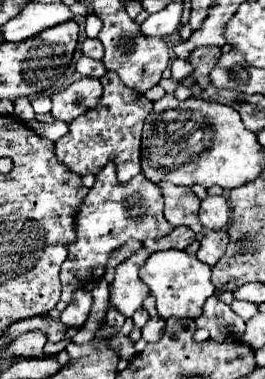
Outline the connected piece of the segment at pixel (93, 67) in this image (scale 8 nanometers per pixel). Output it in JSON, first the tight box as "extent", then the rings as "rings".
{"extent":[75,56,107,78],"rings":[[[81,56],[75,64],[75,70],[81,74],[81,76],[87,76],[87,78],[103,78],[107,74],[107,68],[101,60],[93,60],[93,58],[87,58],[87,56]]]}

